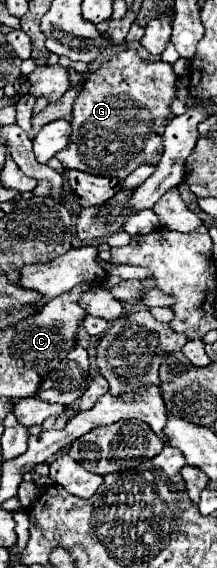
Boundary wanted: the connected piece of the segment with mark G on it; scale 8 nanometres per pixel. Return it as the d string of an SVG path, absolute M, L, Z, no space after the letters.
M123 50L123 52L115 54L109 62L101 64L87 78L87 82L73 106L73 118L71 118L73 132L71 132L69 144L55 158L65 168L75 168L75 170L81 170L87 174L109 176L109 178L125 178L141 164L155 166L163 152L161 132L165 132L165 124L169 124L169 120L173 120L169 104L177 96L175 80L177 80L177 76L173 72L173 66L167 62L161 62L161 60L159 62L143 62L137 56L137 50Z

